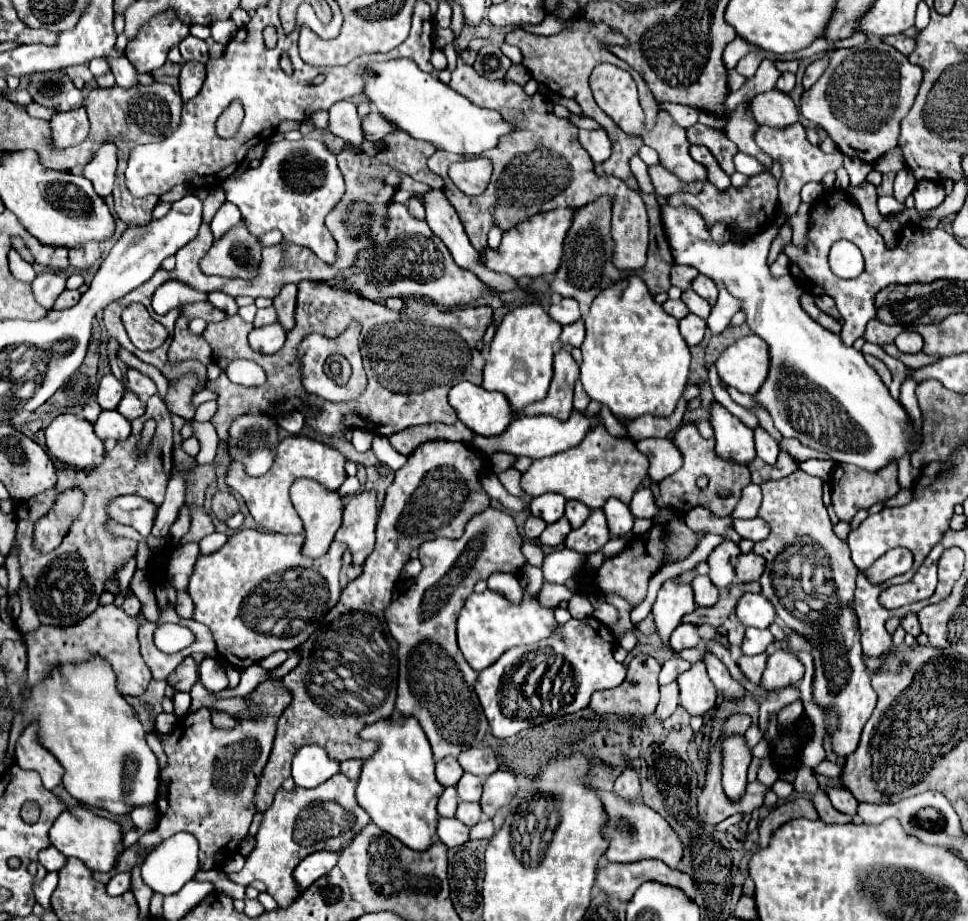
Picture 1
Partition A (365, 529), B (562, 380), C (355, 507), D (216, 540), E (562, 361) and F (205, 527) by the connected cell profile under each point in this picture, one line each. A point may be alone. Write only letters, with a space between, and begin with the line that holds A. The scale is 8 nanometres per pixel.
A C
B E
D
F

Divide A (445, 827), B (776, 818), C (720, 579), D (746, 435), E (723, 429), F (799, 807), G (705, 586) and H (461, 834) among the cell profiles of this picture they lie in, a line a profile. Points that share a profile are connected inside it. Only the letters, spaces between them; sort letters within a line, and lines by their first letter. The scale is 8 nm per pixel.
A H
B F
C
D E
G

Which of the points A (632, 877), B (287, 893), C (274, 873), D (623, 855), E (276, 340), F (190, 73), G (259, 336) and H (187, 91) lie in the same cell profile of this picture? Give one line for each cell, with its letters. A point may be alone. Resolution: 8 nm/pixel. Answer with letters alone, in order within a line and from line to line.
A
B C
D
E G
F H

